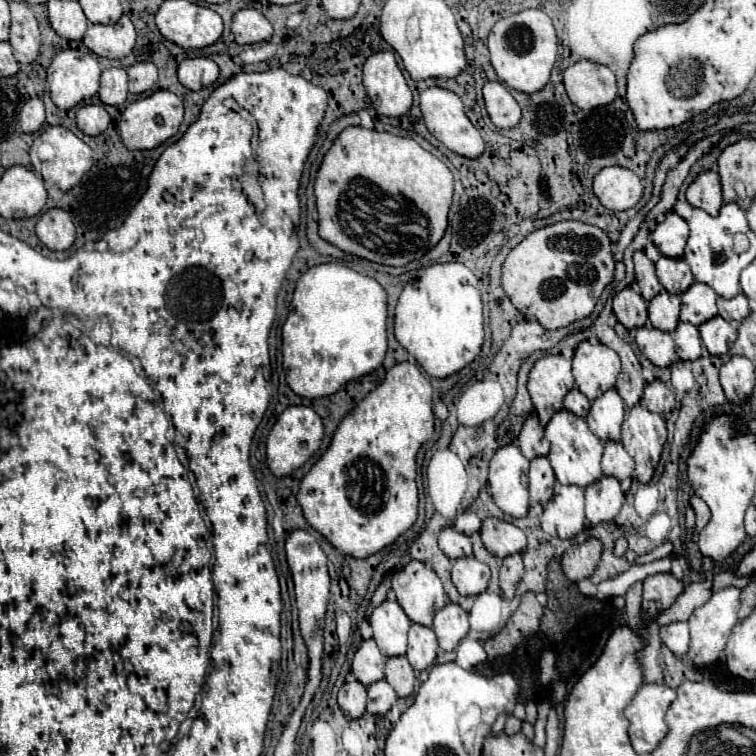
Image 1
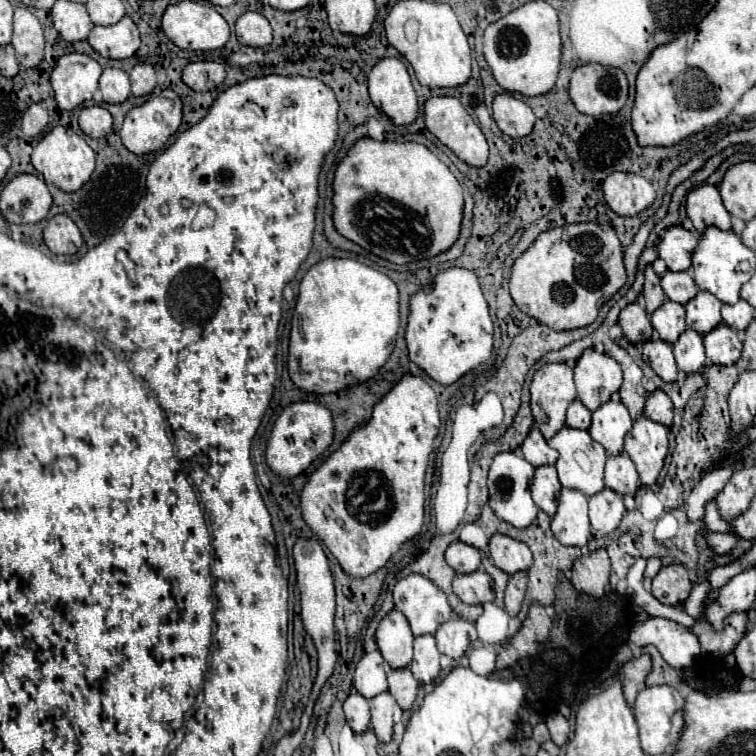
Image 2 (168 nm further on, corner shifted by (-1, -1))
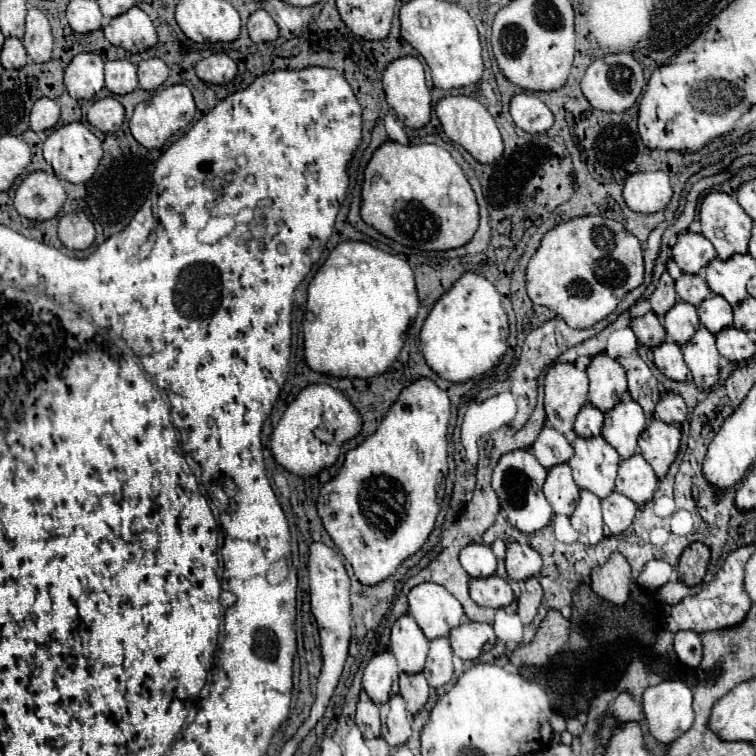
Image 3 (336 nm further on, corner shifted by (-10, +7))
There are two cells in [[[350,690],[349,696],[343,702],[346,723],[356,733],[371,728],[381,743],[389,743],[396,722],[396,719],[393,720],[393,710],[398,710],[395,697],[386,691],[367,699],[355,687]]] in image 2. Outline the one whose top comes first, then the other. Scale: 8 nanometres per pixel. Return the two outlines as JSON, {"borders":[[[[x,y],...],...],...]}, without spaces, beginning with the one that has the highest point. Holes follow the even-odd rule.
{"borders":[[[[355,687],[350,688],[350,694],[343,702],[346,723],[353,732],[362,733],[370,728],[369,699],[357,692]]],[[[388,691],[377,694],[369,699],[370,728],[375,732],[381,743],[389,743],[393,736],[393,710],[398,710],[395,697]]]]}

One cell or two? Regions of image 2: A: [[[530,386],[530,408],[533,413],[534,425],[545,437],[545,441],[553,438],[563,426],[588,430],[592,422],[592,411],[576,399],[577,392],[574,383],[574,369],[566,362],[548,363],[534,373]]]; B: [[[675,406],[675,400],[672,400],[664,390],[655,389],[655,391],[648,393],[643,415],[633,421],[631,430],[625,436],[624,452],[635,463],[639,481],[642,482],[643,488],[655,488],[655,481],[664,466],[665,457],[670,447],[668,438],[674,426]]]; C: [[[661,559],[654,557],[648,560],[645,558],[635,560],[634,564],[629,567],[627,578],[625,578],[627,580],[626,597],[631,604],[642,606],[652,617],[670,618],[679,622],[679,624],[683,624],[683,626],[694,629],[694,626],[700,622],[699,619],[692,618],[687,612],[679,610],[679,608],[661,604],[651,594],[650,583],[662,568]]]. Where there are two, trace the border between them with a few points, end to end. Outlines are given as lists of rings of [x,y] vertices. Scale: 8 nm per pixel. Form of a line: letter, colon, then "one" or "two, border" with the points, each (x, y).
A: two, border (576, 399), (566, 409), (566, 424)
B: two, border (643, 415), (650, 417), (654, 421), (665, 423), (671, 428)
C: two, border (647, 560), (643, 570), (643, 579), (649, 587)

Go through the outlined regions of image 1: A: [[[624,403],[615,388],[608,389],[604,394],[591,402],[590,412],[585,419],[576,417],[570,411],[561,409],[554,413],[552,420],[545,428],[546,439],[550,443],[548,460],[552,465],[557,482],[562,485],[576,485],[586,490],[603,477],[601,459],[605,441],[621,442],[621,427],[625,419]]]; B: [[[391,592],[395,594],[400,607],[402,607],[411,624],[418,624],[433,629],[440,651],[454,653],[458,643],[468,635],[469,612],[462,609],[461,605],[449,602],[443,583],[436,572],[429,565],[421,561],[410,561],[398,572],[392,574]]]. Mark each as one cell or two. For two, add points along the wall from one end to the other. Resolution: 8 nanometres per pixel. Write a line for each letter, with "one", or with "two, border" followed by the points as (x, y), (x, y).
A: two, border (585, 419), (587, 426), (603, 442)
B: two, border (448, 601), (433, 615), (431, 626)

